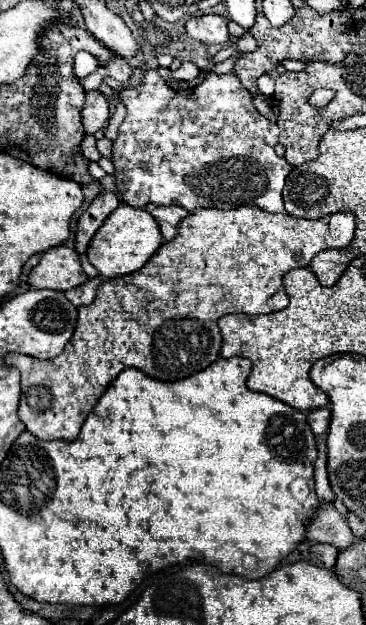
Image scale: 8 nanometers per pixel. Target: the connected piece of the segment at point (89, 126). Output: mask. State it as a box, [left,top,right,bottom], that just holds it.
[82,90,108,134]

